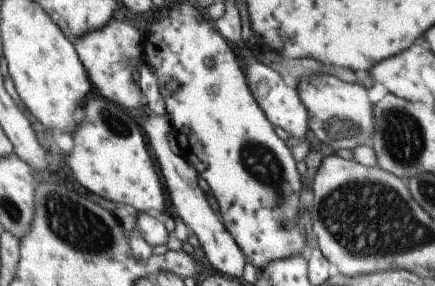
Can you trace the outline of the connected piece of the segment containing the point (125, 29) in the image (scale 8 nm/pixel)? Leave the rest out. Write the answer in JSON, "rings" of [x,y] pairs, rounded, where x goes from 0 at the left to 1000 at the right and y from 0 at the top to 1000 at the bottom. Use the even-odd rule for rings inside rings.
{"rings":[[[260,63],[230,101],[191,115],[182,133],[175,133],[172,161],[182,175],[209,287],[225,325],[262,360],[297,374],[297,385],[308,388],[322,409],[336,392],[347,392],[320,301],[326,108],[285,66],[271,73],[271,66]]]}

